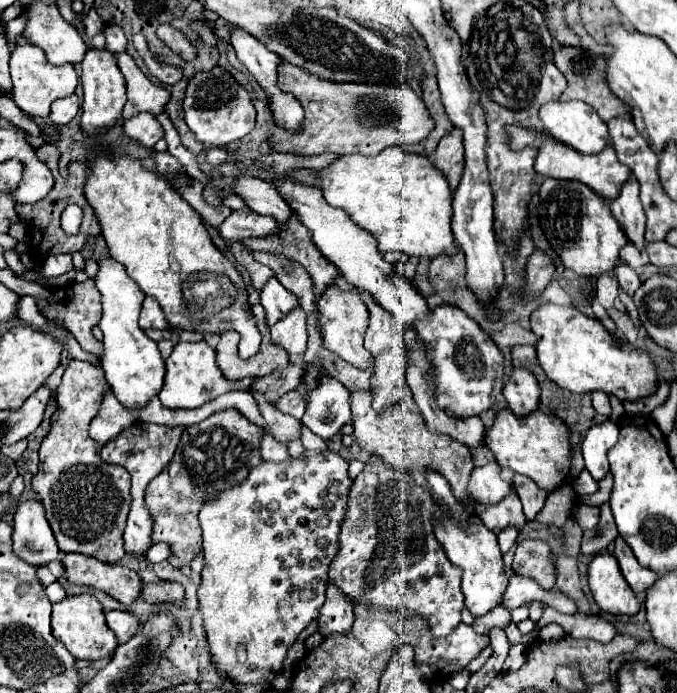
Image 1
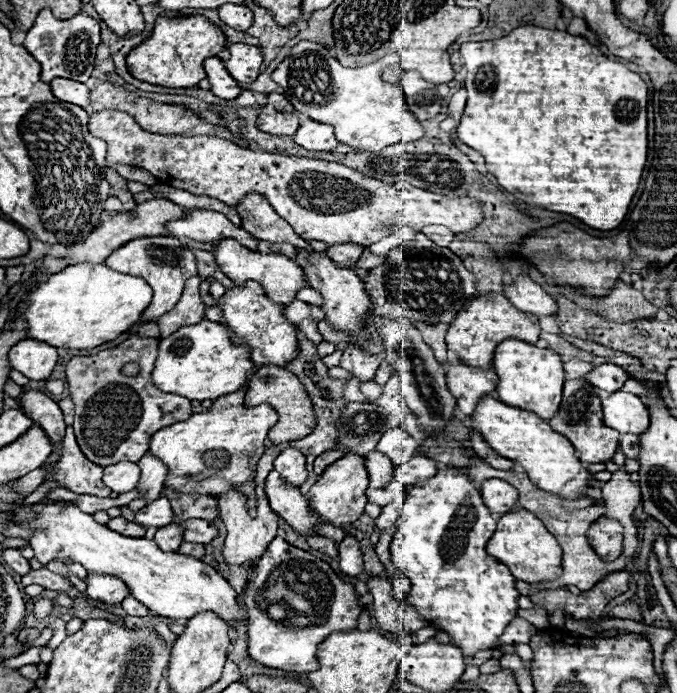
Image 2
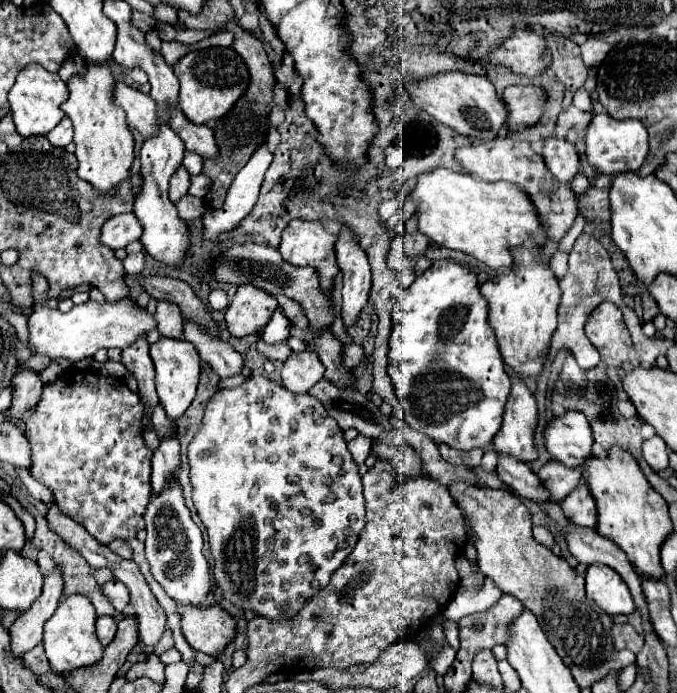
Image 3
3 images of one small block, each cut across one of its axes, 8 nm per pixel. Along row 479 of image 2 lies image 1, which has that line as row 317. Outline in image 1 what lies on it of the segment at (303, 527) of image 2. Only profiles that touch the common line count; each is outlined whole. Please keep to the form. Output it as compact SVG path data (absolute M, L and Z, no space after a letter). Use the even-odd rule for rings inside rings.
M274 276L264 284L264 288L260 292L260 302L266 310L268 326L276 324L276 320L284 318L292 308L298 306L296 296L292 296L292 292L288 292Z

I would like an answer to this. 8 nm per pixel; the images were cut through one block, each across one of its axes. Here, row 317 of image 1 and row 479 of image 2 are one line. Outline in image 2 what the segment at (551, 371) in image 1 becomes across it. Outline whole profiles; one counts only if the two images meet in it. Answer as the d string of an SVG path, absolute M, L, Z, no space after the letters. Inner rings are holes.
M484 396L484 398L480 398L474 414L470 416L470 428L478 430L482 434L482 438L500 456L522 464L524 470L528 472L530 480L546 492L560 494L568 500L576 500L576 496L584 488L590 486L592 474L584 468L584 464L580 464L580 460L576 460L576 452L574 452L572 444L568 444L568 440L564 436L554 432L548 426L548 422L544 422L542 418L538 418L536 414L532 414L528 410L520 410L520 408L508 406L492 396Z

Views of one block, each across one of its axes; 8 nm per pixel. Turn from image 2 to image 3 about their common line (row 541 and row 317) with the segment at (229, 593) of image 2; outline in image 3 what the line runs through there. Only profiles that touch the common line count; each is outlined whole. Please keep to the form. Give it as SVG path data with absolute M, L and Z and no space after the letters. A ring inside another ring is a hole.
M132 300L124 302L88 302L82 305L74 305L72 310L62 313L59 310L40 308L28 318L28 348L34 356L46 356L52 362L68 360L78 362L82 358L92 358L100 348L126 348L130 346L140 334L152 330L156 326L154 316L146 312L146 308L140 308Z

